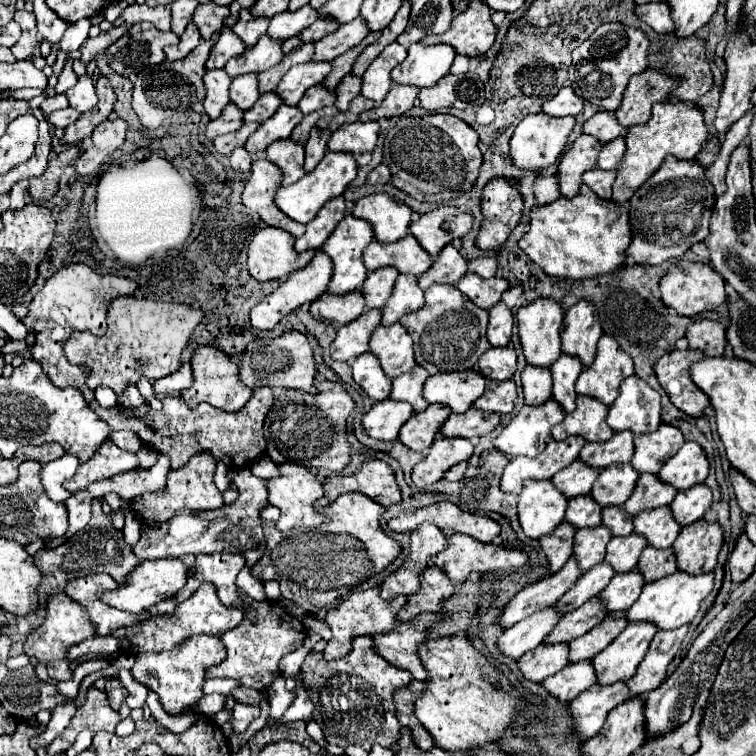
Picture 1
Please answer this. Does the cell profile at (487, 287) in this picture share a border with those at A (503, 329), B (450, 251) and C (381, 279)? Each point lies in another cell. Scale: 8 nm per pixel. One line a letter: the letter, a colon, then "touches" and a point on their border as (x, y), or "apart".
A: touches (494, 305)
B: touches (461, 277)
C: apart

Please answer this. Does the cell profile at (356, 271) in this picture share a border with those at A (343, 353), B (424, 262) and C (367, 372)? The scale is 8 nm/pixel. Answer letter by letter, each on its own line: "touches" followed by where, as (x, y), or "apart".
A: apart
B: touches (362, 256)
C: apart

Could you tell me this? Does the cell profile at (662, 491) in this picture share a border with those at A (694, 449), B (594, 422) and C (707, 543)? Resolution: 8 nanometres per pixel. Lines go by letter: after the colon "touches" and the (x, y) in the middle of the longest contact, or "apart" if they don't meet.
A: touches (667, 482)
B: apart
C: apart

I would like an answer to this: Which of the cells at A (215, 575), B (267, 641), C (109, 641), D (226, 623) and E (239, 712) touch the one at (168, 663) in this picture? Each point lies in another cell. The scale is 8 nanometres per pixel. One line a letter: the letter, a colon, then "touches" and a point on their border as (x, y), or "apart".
A: apart
B: touches (222, 660)
C: apart
D: touches (178, 646)
E: apart

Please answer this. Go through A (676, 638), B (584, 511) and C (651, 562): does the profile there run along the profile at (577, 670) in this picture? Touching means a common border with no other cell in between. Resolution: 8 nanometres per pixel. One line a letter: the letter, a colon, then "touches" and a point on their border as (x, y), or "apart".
A: apart
B: apart
C: apart

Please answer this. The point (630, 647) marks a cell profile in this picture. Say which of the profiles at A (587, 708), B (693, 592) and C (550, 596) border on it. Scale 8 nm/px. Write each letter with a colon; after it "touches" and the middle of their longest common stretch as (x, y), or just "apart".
A: touches (611, 683)
B: touches (648, 621)
C: apart

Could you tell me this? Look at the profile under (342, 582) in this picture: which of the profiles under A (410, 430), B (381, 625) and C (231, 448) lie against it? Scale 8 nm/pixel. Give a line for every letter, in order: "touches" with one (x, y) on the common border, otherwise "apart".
A: apart
B: touches (341, 601)
C: apart

